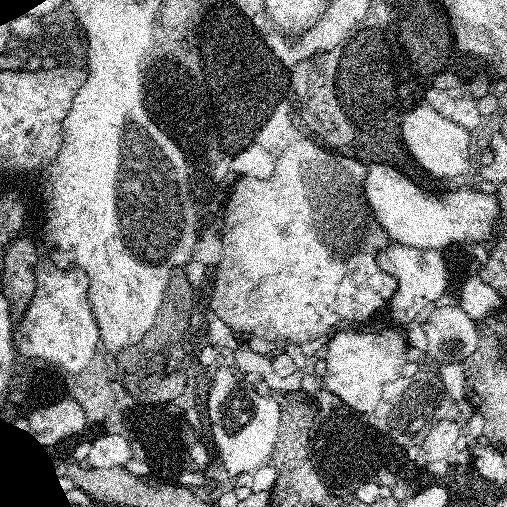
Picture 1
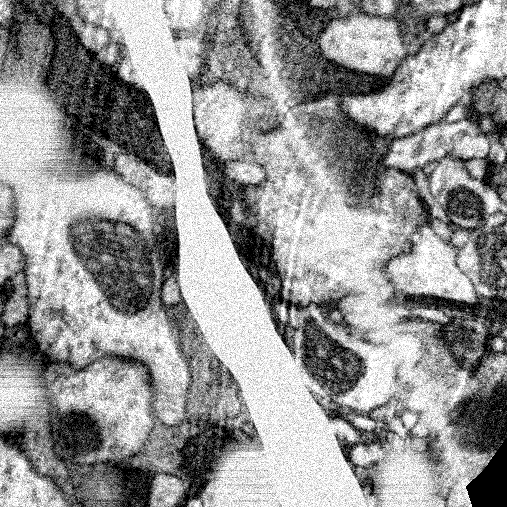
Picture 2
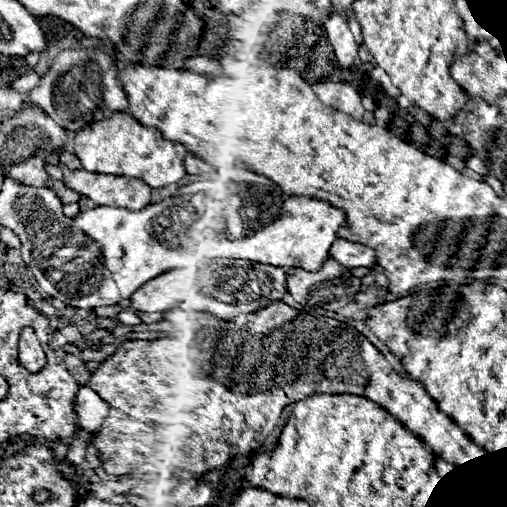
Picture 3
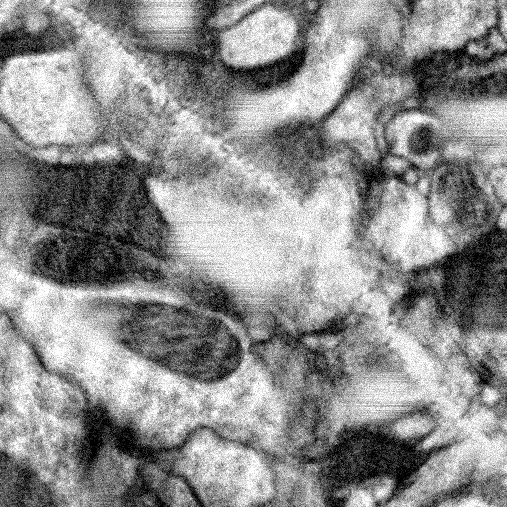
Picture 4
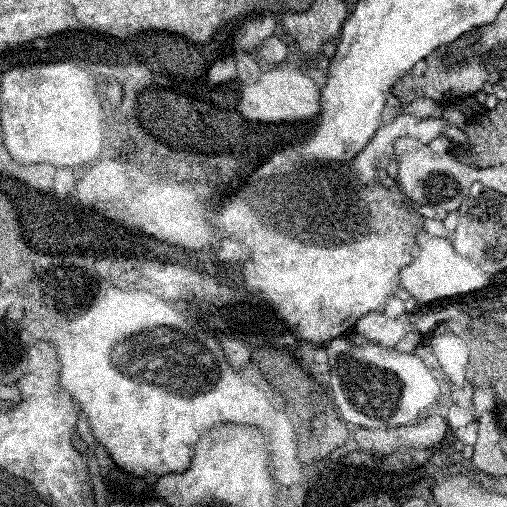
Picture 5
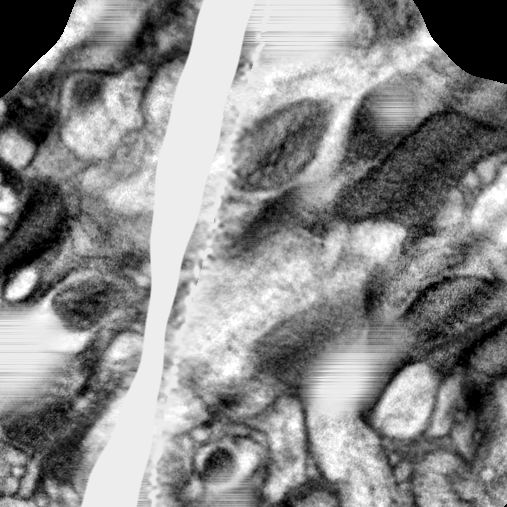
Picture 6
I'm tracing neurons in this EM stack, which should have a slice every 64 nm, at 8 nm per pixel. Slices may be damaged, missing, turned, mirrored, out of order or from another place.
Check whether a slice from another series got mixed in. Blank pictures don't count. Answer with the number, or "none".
3

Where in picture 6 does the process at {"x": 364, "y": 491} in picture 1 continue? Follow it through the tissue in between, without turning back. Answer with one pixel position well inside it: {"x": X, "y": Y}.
{"x": 15, "y": 457}

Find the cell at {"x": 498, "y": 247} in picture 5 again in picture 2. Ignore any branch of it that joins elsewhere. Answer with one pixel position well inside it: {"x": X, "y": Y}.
{"x": 490, "y": 263}

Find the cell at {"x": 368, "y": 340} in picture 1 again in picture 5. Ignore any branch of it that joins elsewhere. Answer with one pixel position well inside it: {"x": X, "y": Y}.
{"x": 440, "y": 273}

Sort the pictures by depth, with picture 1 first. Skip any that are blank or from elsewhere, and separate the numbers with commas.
1, 4, 6, 2, 5

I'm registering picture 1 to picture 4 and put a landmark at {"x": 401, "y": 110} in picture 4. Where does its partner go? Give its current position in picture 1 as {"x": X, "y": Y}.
{"x": 466, "y": 310}

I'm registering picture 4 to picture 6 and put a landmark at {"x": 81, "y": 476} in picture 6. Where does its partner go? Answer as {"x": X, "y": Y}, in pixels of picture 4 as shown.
{"x": 485, "y": 224}

